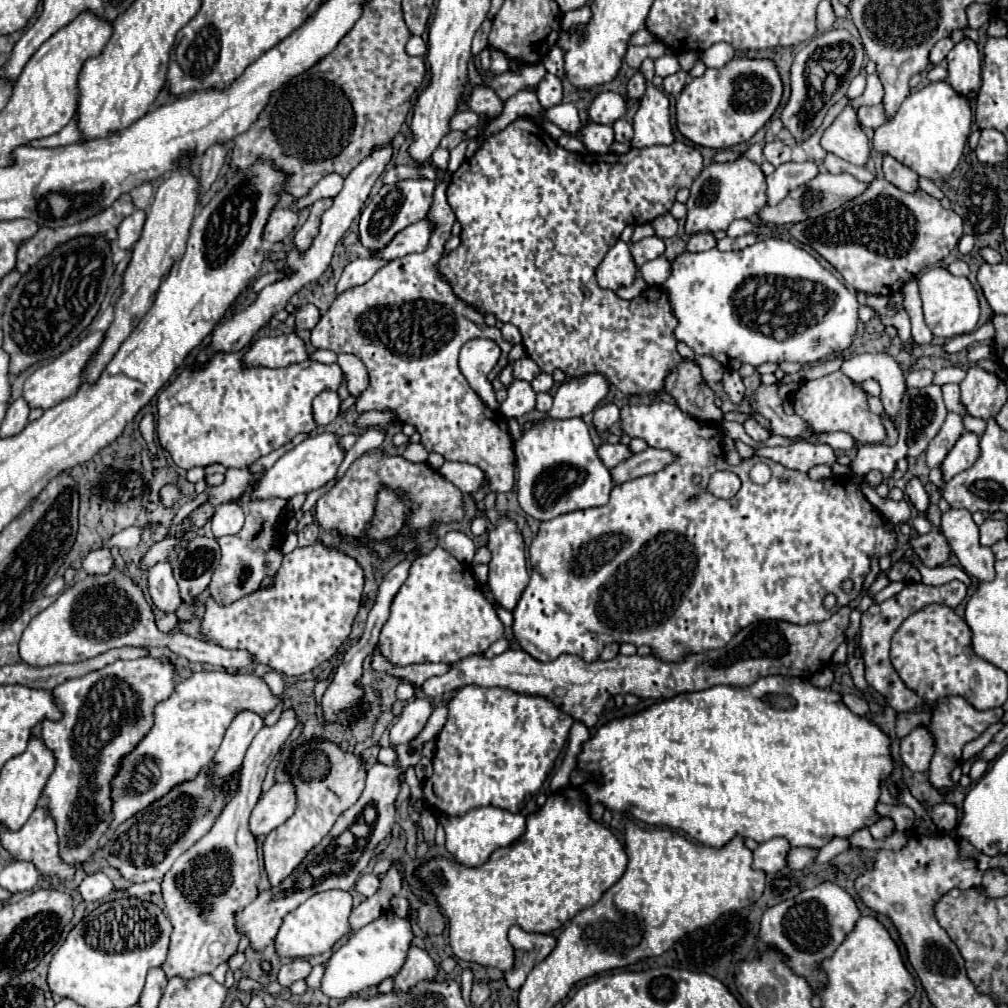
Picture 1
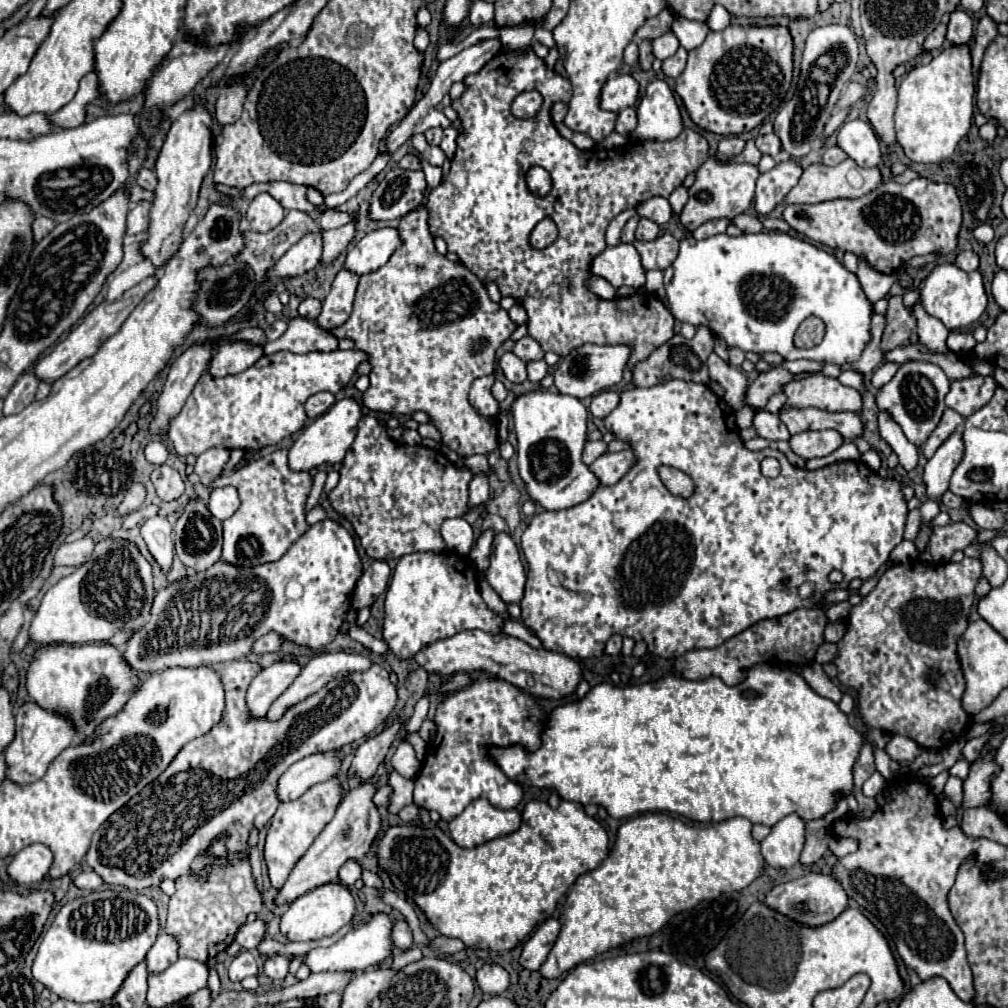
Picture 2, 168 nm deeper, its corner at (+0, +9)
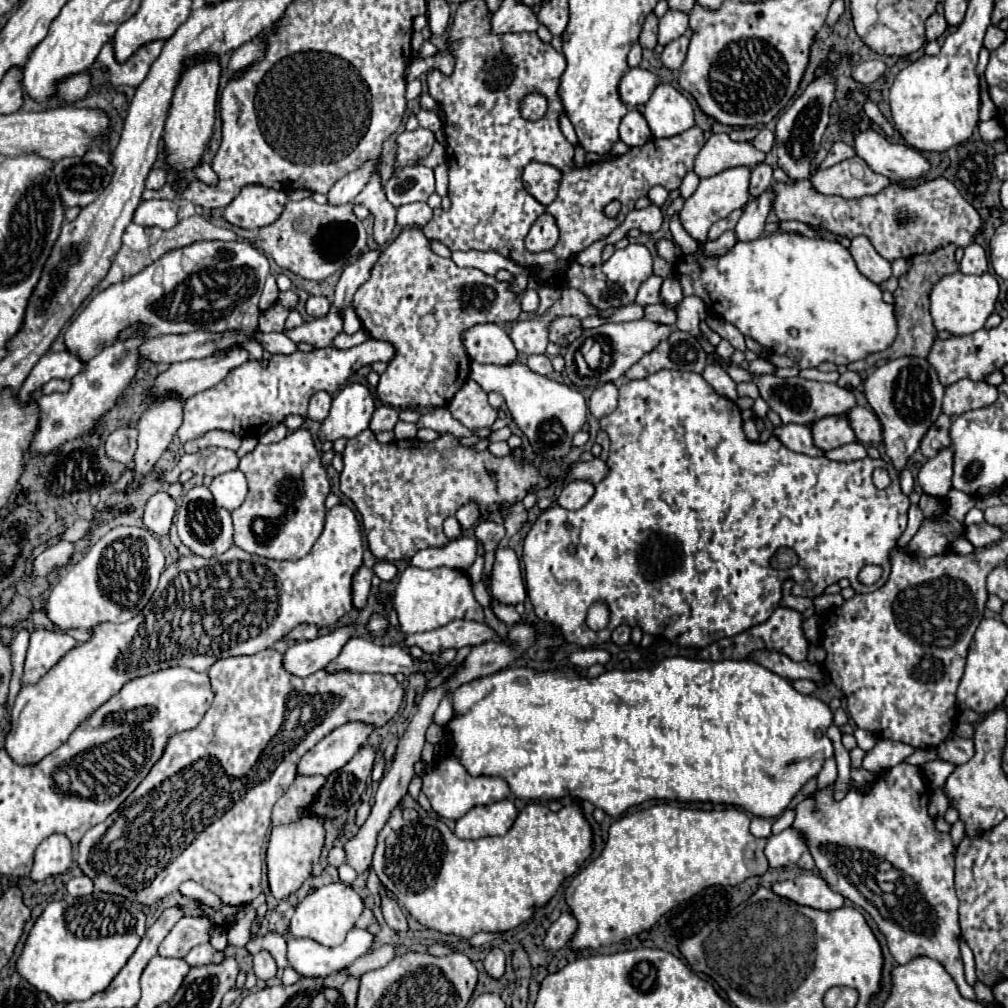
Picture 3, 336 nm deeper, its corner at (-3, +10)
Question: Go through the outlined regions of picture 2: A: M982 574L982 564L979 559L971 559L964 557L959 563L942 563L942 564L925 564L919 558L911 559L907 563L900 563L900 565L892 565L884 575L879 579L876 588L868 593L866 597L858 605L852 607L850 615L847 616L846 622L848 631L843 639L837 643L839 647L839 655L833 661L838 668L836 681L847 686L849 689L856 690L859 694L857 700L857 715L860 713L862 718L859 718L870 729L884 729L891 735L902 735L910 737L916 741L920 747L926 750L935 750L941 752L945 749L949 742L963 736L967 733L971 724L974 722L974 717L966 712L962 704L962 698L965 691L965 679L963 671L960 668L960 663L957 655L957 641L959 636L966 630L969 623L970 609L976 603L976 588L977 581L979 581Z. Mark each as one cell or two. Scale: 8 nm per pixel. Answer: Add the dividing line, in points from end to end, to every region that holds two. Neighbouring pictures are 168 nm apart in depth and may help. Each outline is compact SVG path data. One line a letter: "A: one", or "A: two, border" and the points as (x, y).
A: one

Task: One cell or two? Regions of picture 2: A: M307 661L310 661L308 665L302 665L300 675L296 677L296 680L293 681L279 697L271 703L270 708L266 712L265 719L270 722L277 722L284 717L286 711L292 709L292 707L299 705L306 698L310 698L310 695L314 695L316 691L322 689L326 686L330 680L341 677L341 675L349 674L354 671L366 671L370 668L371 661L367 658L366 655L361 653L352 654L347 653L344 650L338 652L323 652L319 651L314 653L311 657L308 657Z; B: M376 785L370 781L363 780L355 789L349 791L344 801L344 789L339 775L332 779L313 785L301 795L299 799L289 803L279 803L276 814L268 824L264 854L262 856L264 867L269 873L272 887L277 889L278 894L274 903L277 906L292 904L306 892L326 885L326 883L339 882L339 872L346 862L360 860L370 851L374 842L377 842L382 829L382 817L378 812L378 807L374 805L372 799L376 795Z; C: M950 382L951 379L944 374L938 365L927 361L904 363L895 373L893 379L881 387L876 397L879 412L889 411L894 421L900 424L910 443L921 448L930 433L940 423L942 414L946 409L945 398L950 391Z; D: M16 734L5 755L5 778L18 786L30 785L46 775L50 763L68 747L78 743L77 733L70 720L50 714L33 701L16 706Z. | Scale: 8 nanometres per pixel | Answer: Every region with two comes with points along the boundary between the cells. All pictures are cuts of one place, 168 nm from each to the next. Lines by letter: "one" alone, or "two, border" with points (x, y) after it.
A: one
B: two, border (341, 800), (331, 818), (299, 857), (277, 890)
C: one
D: one

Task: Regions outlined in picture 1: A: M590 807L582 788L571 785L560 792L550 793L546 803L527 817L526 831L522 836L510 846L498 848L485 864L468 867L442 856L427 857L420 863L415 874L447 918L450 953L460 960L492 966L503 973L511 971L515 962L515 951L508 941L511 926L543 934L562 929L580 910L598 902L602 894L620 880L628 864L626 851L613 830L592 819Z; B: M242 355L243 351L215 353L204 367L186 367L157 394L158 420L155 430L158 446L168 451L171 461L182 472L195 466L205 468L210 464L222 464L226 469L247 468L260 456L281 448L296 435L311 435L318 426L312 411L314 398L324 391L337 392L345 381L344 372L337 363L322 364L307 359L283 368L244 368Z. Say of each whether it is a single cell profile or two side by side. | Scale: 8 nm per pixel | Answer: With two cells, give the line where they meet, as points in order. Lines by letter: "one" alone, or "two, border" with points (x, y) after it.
A: one
B: one

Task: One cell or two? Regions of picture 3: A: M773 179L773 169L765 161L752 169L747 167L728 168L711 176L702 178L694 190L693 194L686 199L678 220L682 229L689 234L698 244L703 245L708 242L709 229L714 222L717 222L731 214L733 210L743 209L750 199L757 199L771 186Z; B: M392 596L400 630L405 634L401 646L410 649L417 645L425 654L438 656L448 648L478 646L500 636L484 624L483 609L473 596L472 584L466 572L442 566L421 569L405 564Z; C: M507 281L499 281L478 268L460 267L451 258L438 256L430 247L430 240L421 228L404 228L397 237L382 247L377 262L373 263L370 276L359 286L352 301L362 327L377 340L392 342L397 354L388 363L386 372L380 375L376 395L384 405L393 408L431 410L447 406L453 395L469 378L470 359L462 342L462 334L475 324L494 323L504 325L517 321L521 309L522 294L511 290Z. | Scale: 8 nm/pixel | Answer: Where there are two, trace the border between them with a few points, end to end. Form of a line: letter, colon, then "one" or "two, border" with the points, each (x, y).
A: two, border (751, 169), (748, 179), (748, 193), (751, 197)
B: two, border (482, 621), (454, 618), (432, 629), (407, 633), (405, 635)
C: one

